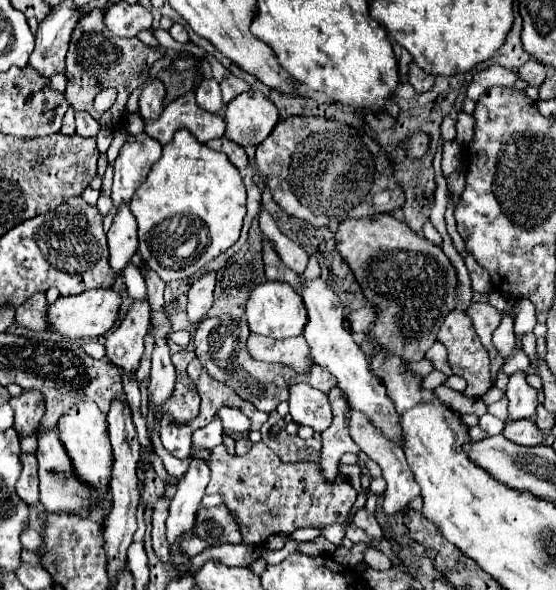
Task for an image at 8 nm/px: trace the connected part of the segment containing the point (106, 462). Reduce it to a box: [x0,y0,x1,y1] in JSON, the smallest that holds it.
[57,402,113,486]

